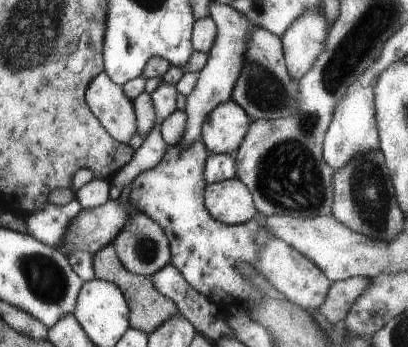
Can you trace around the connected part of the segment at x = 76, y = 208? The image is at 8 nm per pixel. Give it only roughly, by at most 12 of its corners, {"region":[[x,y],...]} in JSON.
{"region":[[46,204],[23,217],[30,236],[62,251],[68,226],[83,209]]}

